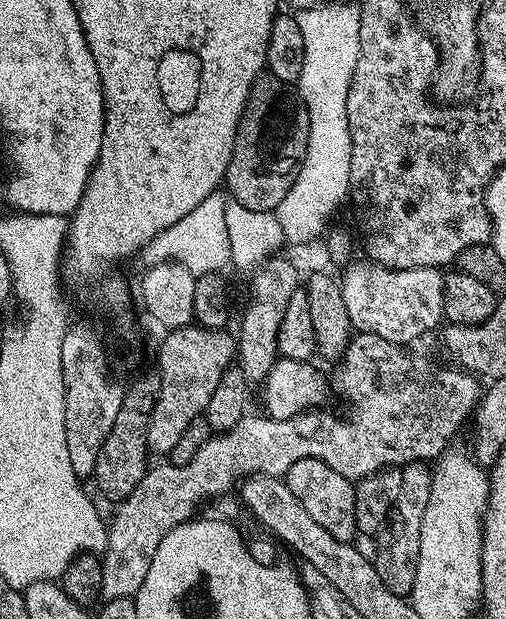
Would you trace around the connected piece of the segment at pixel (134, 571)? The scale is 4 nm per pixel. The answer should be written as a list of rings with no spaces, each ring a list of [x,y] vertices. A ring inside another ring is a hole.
[[[360,332],[354,333],[353,337],[349,339],[349,346],[345,349],[345,355],[336,363],[337,375],[331,378],[331,382],[337,385],[337,390],[343,397],[349,401],[349,415],[346,418],[340,418],[337,414],[332,414],[326,408],[314,408],[312,410],[304,410],[302,414],[293,414],[287,420],[275,420],[268,416],[260,416],[261,418],[253,418],[253,416],[246,416],[243,420],[239,420],[239,424],[235,424],[235,428],[231,428],[222,434],[213,434],[207,440],[207,444],[203,444],[203,448],[199,448],[199,452],[195,452],[191,464],[183,464],[182,466],[171,466],[168,464],[150,465],[146,470],[143,480],[139,480],[139,484],[135,488],[135,492],[131,492],[131,496],[127,496],[124,502],[116,507],[117,515],[114,516],[113,522],[108,523],[107,529],[109,532],[109,542],[105,545],[105,552],[103,555],[103,565],[101,571],[103,572],[103,584],[101,586],[102,599],[108,600],[110,598],[133,598],[139,592],[139,588],[143,588],[143,580],[147,580],[147,568],[151,568],[151,560],[155,556],[155,548],[159,548],[159,544],[163,540],[163,536],[167,536],[167,532],[171,532],[171,528],[175,528],[179,524],[190,521],[198,513],[197,510],[204,504],[208,498],[212,500],[220,499],[229,489],[236,487],[242,480],[255,475],[266,474],[272,478],[281,478],[291,468],[291,464],[295,464],[298,460],[307,460],[314,458],[315,460],[323,460],[323,464],[327,464],[327,468],[335,468],[335,472],[339,472],[339,476],[356,480],[358,478],[367,478],[370,476],[380,475],[380,470],[385,470],[388,466],[400,468],[406,466],[409,462],[425,462],[426,460],[436,460],[446,453],[449,441],[457,434],[457,429],[461,424],[470,417],[476,407],[482,393],[483,386],[474,375],[460,369],[453,368],[448,370],[445,366],[436,366],[433,362],[428,362],[425,358],[420,358],[417,354],[412,354],[412,349],[406,348],[404,345],[392,342],[391,340],[383,340],[383,336],[375,336],[374,334],[362,334]]]

